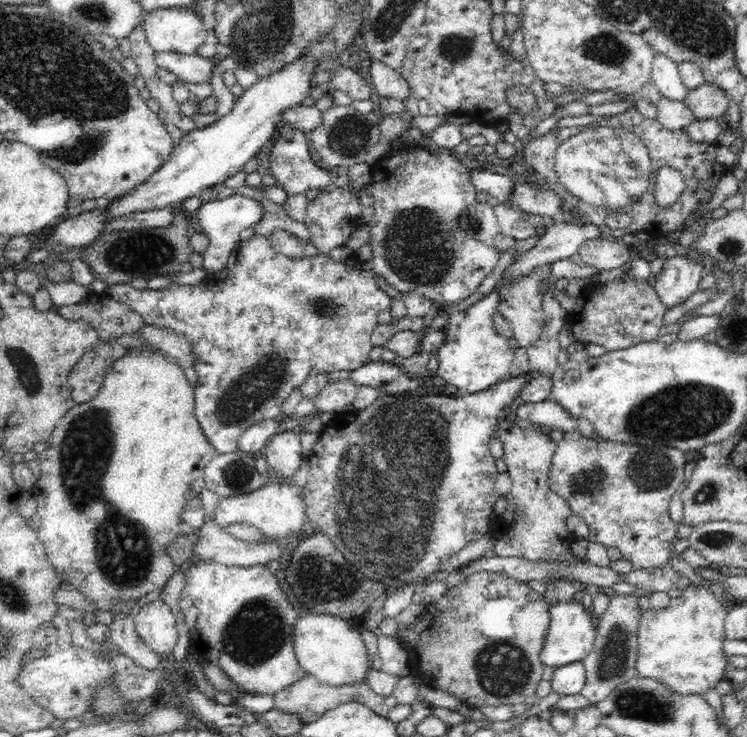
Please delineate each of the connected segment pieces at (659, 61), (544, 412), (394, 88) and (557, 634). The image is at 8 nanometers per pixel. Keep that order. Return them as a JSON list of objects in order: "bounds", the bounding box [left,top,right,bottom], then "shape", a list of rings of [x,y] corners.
[{"bounds":[652,52,687,101],"shape":[[[656,52],[652,60],[652,81],[663,98],[684,101],[687,95],[676,62]]]},{"bounds":[516,399,576,433],"shape":[[[549,399],[543,402],[526,403],[516,409],[520,420],[528,420],[532,425],[540,425],[544,429],[560,429],[565,433],[576,431],[576,418],[572,418],[560,404]]]},{"bounds":[369,59,410,101],"shape":[[[372,59],[369,73],[379,96],[405,101],[410,94],[407,80],[402,78],[399,71],[386,66],[383,62]]]},{"bounds":[540,602,598,667],"shape":[[[581,602],[554,603],[550,608],[550,628],[540,654],[542,665],[560,667],[582,661],[594,648],[598,630]]]}]

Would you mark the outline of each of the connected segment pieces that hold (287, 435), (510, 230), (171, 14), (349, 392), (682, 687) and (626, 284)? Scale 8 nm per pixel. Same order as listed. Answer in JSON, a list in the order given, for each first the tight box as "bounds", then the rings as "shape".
[{"bounds":[261,430,307,480],"shape":[[[300,430],[275,434],[263,448],[261,455],[266,458],[268,468],[274,470],[280,480],[284,476],[291,478],[294,472],[307,461],[302,455]]]},{"bounds":[494,203,539,240],"shape":[[[499,203],[494,207],[501,233],[516,240],[526,240],[536,233],[539,216]]]},{"bounds":[143,8,207,54],"shape":[[[162,8],[143,16],[144,32],[154,52],[195,54],[204,44],[207,27],[192,8]]]},{"bounds":[313,378,359,415],"shape":[[[349,378],[330,382],[313,400],[317,413],[330,412],[335,415],[350,410],[356,399],[358,388],[359,386]]]},{"bounds":[636,585,729,694],"shape":[[[690,585],[682,591],[678,598],[674,598],[666,609],[655,610],[653,608],[640,612],[640,624],[638,624],[638,658],[636,658],[636,675],[653,678],[666,686],[672,692],[678,694],[702,694],[710,688],[724,689],[727,683],[729,660],[723,650],[723,642],[726,640],[725,619],[728,615],[726,606],[718,600],[708,586]]]},{"bounds":[565,275,667,351],"shape":[[[625,275],[613,281],[597,283],[598,286],[594,290],[585,291],[580,297],[576,297],[576,306],[566,318],[565,323],[572,328],[576,341],[580,341],[584,345],[600,344],[607,351],[615,351],[630,348],[641,342],[660,339],[658,332],[664,325],[663,316],[667,308],[661,303],[655,286],[651,286],[646,279],[630,278],[630,280],[625,280]]]}]

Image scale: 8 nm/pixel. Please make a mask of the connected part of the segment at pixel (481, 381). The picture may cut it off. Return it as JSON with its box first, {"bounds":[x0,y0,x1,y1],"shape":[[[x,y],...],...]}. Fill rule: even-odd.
{"bounds":[434,283,514,394],"shape":[[[500,283],[467,310],[449,313],[443,332],[442,346],[434,353],[439,360],[436,375],[455,386],[462,394],[482,392],[509,376],[514,349],[508,339],[494,329],[493,316],[498,311]]]}

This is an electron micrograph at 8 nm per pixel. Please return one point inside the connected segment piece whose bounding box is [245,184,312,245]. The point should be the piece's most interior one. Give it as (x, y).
(274, 217)

